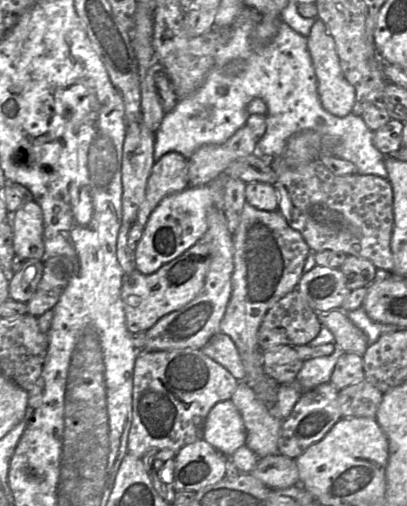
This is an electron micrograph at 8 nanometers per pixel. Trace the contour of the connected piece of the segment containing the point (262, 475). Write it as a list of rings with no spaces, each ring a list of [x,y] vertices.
[[[280,452],[259,459],[249,473],[271,489],[287,488],[300,482],[296,460]]]

